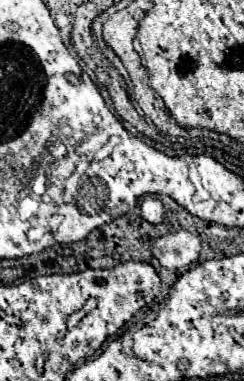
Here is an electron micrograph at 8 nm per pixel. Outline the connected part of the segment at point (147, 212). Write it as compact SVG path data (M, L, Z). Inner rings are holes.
M144 198L142 204L140 204L140 216L150 224L162 222L162 216L164 216L162 202L156 200L156 198Z

